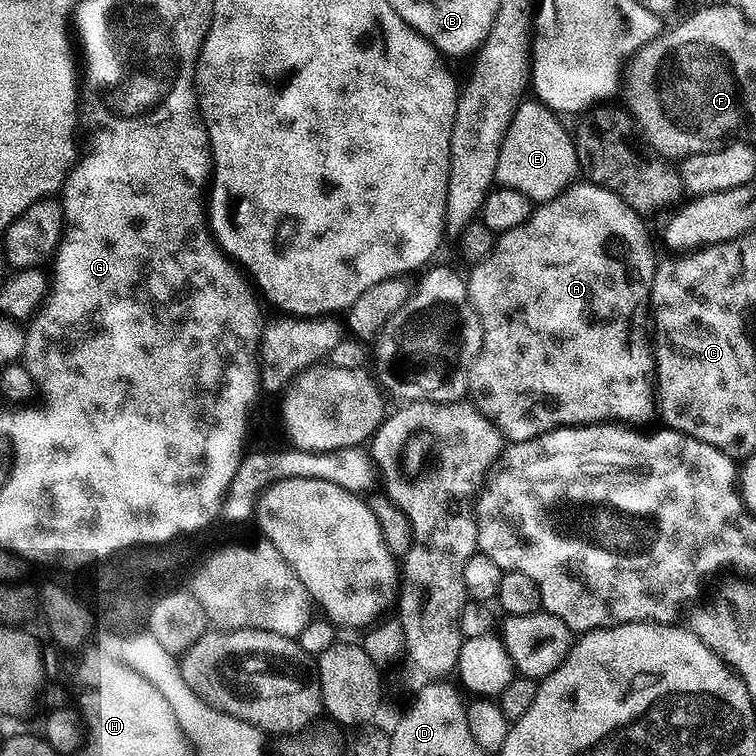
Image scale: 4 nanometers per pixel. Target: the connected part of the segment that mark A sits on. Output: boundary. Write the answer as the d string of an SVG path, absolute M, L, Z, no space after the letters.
M574 182L564 192L558 193L553 200L547 200L545 204L533 207L531 216L522 226L514 226L514 230L509 232L501 232L496 237L496 245L492 253L485 260L477 260L471 265L472 273L467 273L466 283L468 286L468 297L474 306L474 310L478 314L478 318L482 322L482 350L471 361L470 368L472 373L468 376L468 388L472 391L470 396L471 403L476 405L477 410L487 418L496 429L500 431L500 435L509 441L529 440L535 436L541 436L543 432L552 432L555 428L566 428L577 424L599 424L601 422L619 422L629 426L644 426L651 416L654 416L654 348L650 343L650 336L644 333L644 327L650 324L650 301L652 299L652 283L656 277L656 269L658 267L658 259L652 254L652 240L648 237L648 228L644 225L645 217L641 213L634 211L630 206L626 206L626 202L622 202L622 198L618 198L618 194L614 194L610 190L606 190L601 184L591 182Z

